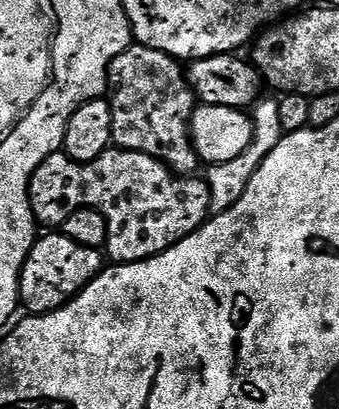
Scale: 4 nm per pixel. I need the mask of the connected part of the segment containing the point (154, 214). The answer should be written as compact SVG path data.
M117 147L105 149L91 161L73 161L65 151L48 155L48 159L36 167L30 180L30 206L35 222L42 227L60 227L77 209L100 211L108 223L105 256L120 265L143 261L168 251L168 247L195 233L211 216L210 187L201 176L179 175L152 155Z

